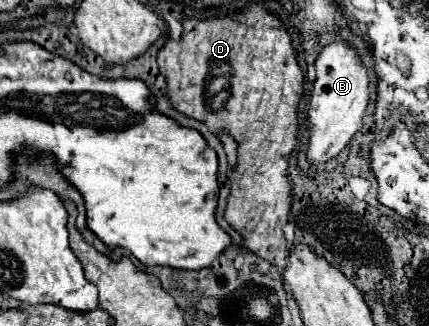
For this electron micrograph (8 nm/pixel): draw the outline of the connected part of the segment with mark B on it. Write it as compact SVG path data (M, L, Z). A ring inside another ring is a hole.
M329 43L315 61L317 79L313 83L313 93L309 99L309 121L311 139L307 157L311 163L319 165L327 159L339 155L351 137L361 129L363 115L369 105L369 71L361 61L359 51L347 43Z

